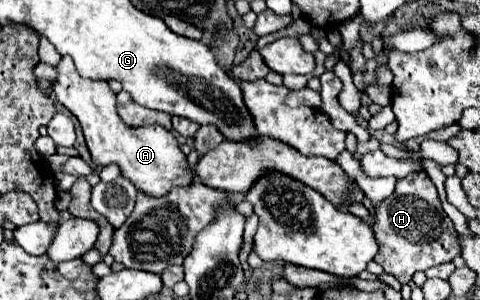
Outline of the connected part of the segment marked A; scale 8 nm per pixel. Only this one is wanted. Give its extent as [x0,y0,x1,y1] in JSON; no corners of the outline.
[53,56,195,196]

